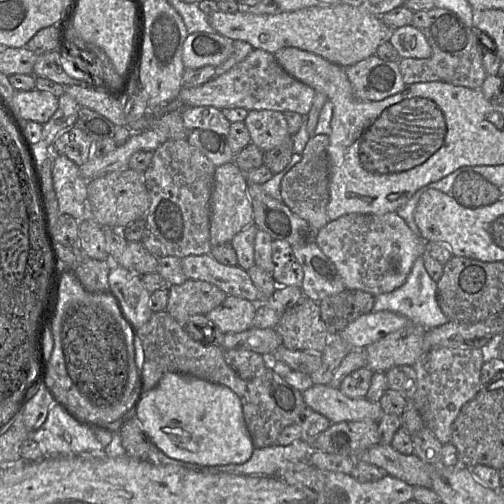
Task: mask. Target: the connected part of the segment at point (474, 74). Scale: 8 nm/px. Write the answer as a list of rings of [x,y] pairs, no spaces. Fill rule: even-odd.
[[[433,8],[413,12],[412,25],[426,38],[431,47],[428,58],[401,58],[400,73],[406,85],[440,81],[470,89],[481,89],[487,76],[483,65],[481,45],[477,29],[473,30],[454,12],[444,8]]]

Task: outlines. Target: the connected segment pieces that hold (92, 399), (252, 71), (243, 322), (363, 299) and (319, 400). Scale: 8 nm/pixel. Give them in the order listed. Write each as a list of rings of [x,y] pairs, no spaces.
[[[64,268],[60,277],[58,303],[50,327],[53,335],[53,350],[48,361],[44,384],[52,393],[55,402],[61,404],[74,418],[90,426],[109,428],[134,416],[134,408],[142,395],[140,370],[135,362],[135,329],[122,313],[115,296],[110,292],[89,293],[75,274]]]
[[[261,49],[253,51],[227,72],[193,88],[182,87],[177,97],[184,106],[212,106],[218,109],[243,108],[296,112],[306,116],[311,110],[316,92],[285,72],[274,55]]]
[[[227,296],[223,303],[206,314],[223,334],[243,332],[252,327],[257,304],[236,296]]]
[[[345,289],[318,302],[329,337],[339,336],[354,320],[372,312],[374,300],[375,296],[368,292]]]
[[[314,384],[302,395],[307,407],[322,414],[331,423],[365,419],[377,422],[384,414],[379,402],[371,402],[366,397],[349,398],[339,388],[325,384]]]

